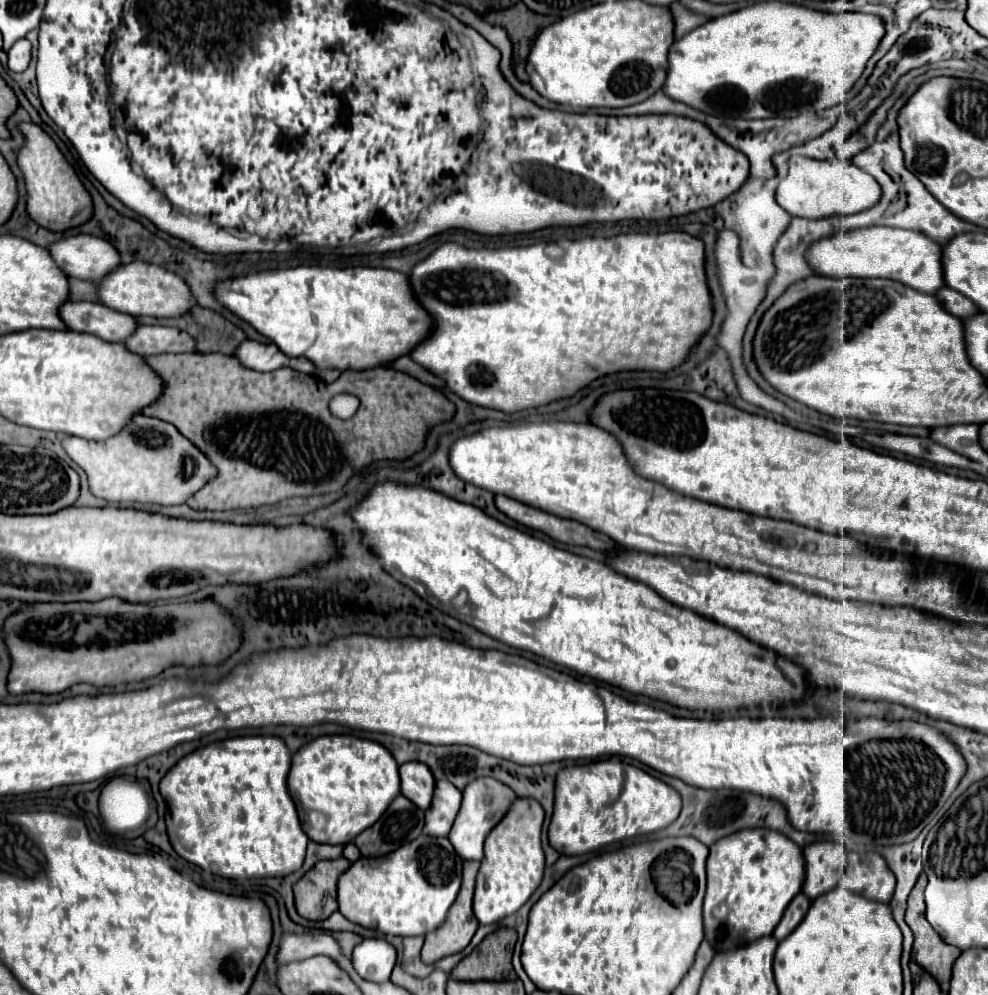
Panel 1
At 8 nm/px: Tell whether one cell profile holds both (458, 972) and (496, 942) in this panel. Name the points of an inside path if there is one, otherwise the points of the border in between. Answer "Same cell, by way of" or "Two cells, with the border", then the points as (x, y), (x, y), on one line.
Same cell, by way of (484, 965)

